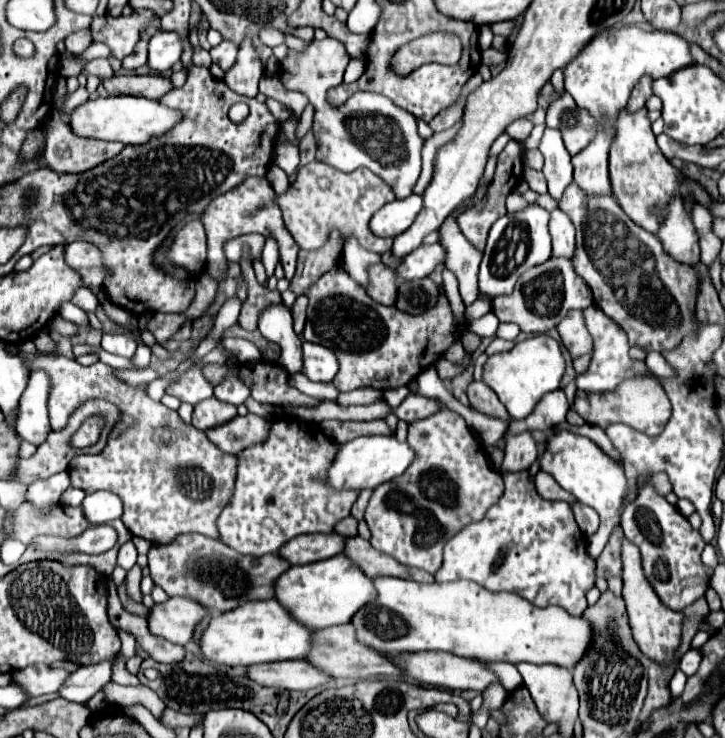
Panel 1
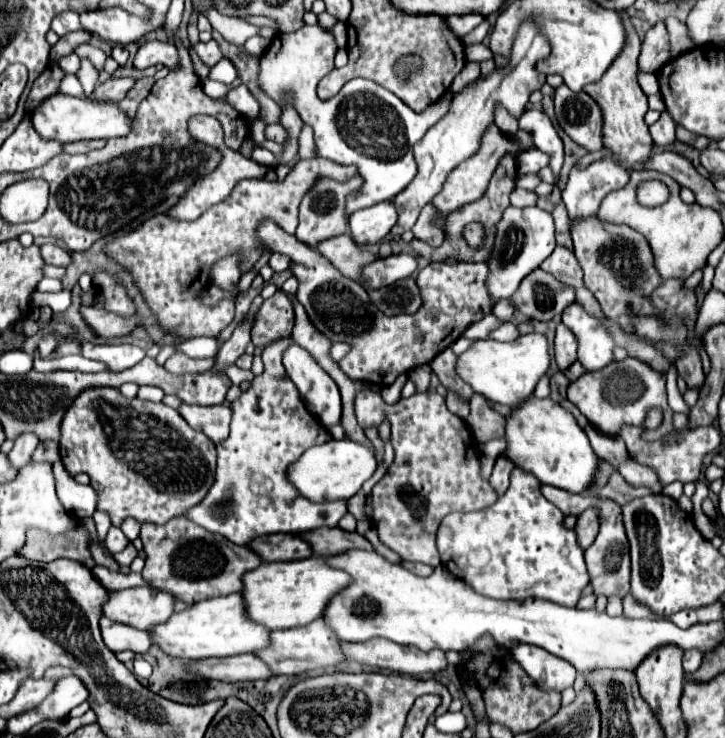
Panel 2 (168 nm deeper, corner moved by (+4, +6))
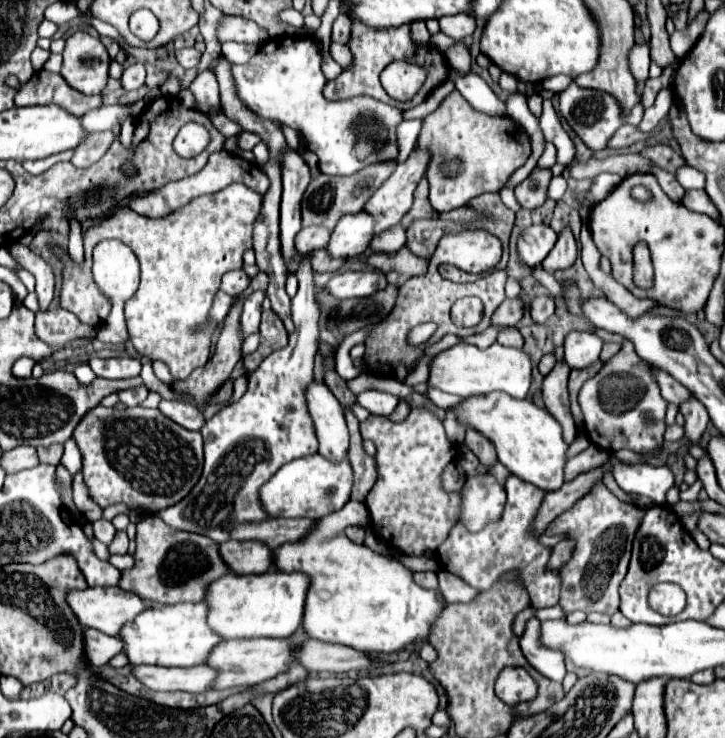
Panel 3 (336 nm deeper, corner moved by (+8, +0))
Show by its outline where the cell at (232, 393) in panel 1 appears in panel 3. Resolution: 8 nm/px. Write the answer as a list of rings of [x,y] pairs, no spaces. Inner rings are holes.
[[[255,291],[251,297],[247,297],[241,313],[241,337],[249,337],[251,333],[259,331],[263,299],[265,299],[263,291]]]

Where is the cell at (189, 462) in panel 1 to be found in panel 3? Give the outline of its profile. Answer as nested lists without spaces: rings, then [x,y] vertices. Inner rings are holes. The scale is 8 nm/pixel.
[[[97,405],[91,409],[73,431],[73,439],[83,457],[83,479],[89,489],[89,497],[101,507],[125,503],[129,511],[139,515],[155,515],[161,509],[177,505],[185,495],[191,493],[193,485],[197,485],[203,469],[203,437],[197,431],[187,431],[181,425],[173,423],[159,409],[133,407],[125,409],[123,417],[117,409],[109,409]]]

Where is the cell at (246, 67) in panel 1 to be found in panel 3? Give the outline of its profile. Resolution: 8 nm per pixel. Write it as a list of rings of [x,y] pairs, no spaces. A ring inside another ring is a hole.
[[[207,69],[207,71],[201,71],[193,83],[189,85],[191,93],[195,95],[197,103],[199,103],[199,111],[207,113],[209,107],[219,107],[219,93],[217,93],[217,79],[215,75]]]

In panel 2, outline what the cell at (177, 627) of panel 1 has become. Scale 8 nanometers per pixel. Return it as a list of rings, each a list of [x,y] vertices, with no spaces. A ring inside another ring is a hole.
[[[131,587],[111,591],[101,605],[103,615],[115,623],[123,623],[135,629],[149,629],[153,623],[169,619],[175,599],[165,591],[153,587]]]

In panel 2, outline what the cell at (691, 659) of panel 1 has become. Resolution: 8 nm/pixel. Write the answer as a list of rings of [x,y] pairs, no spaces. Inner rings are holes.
[[[687,651],[683,655],[683,669],[685,669],[685,673],[695,673],[699,669],[699,665],[701,665],[701,659],[703,659],[703,655],[699,651]]]

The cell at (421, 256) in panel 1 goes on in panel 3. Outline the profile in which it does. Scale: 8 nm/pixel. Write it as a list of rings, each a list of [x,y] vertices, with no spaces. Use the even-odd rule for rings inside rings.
[[[343,271],[337,273],[325,289],[339,297],[339,299],[349,299],[349,297],[369,297],[387,285],[387,275],[377,273],[377,271]]]

